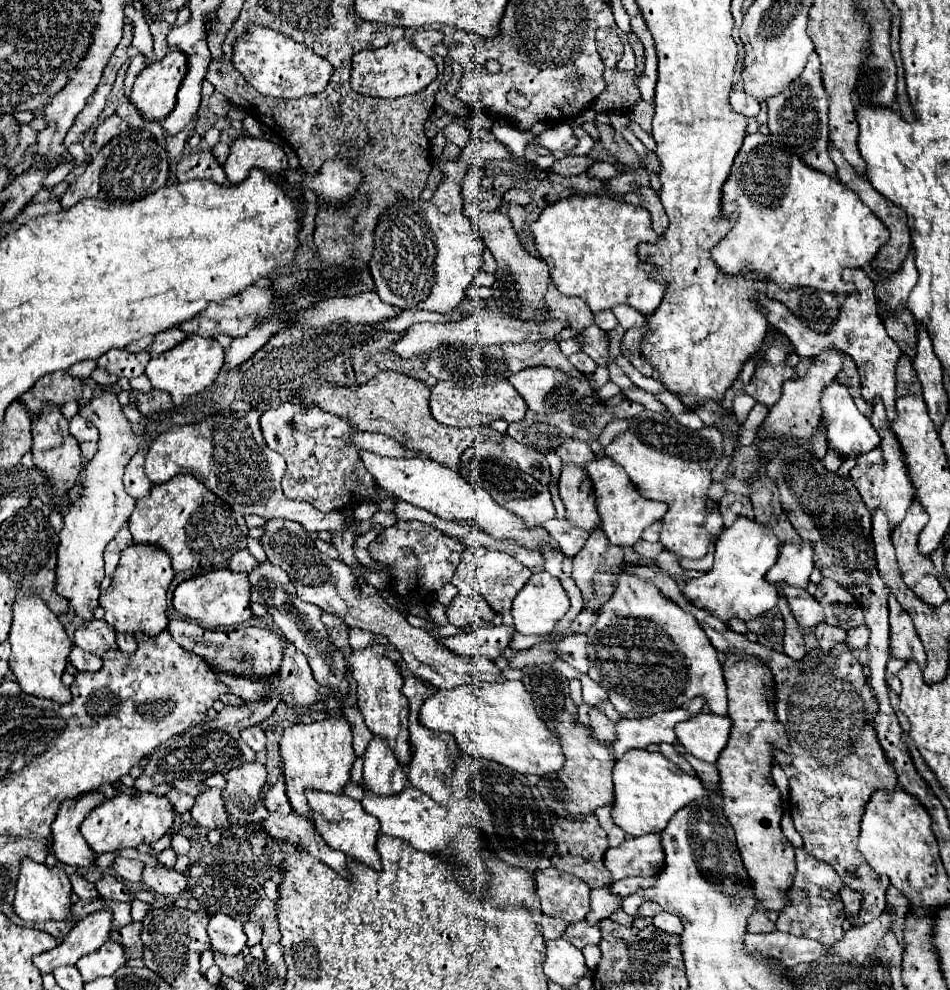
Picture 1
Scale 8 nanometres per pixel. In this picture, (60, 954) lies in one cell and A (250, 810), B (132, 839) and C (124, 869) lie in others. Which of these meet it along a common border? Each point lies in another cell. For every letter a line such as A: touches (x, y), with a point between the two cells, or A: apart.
A: apart
B: apart
C: apart

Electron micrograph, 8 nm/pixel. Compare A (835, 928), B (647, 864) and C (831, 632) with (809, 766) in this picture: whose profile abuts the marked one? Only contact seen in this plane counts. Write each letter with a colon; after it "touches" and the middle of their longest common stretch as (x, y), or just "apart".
A: touches (826, 863)
B: apart
C: touches (832, 646)

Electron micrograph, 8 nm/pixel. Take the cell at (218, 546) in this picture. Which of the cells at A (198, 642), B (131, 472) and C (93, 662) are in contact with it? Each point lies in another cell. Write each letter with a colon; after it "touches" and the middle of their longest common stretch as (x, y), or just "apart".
A: apart
B: touches (147, 495)
C: apart

